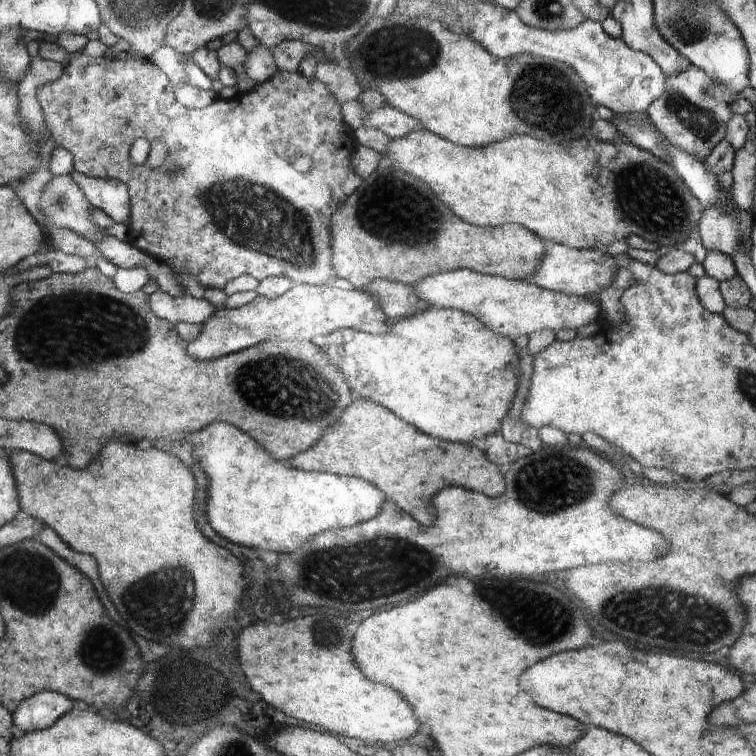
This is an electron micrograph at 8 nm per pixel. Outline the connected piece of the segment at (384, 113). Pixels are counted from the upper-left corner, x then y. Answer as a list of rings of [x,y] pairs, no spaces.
[[[388,105],[366,112],[367,118],[364,120],[364,126],[380,129],[391,139],[401,139],[422,128],[417,118],[412,118],[409,114]]]

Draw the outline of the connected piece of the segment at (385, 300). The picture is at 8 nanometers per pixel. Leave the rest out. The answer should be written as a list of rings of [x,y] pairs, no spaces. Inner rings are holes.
[[[378,281],[368,292],[376,293],[380,297],[383,309],[394,320],[412,318],[432,308],[424,302],[413,285],[400,281]]]

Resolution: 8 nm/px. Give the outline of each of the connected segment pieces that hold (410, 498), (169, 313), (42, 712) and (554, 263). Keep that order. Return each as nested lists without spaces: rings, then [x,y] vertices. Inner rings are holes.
[[[354,400],[352,406],[348,406],[348,410],[340,414],[340,418],[330,420],[330,424],[311,450],[296,454],[290,464],[300,470],[334,472],[364,478],[380,486],[380,490],[384,490],[398,506],[404,506],[404,510],[408,510],[408,514],[412,514],[414,518],[420,518],[424,526],[436,524],[436,510],[430,502],[420,504],[416,476],[422,476],[422,480],[426,478],[428,486],[432,478],[432,496],[440,492],[440,488],[448,487],[464,487],[488,496],[500,497],[503,496],[504,490],[507,490],[498,465],[493,463],[485,452],[474,448],[474,444],[454,444],[424,436],[420,430],[408,426],[390,410],[370,400]],[[416,464],[424,464],[426,468],[418,470]]]
[[[159,291],[149,296],[152,310],[161,319],[175,323],[196,323],[203,325],[216,312],[211,302],[204,297],[194,298],[187,292],[179,295],[171,295],[164,291]]]
[[[38,692],[28,697],[14,713],[18,731],[31,733],[35,730],[50,728],[61,716],[72,710],[72,699],[58,692]]]
[[[554,241],[545,243],[546,254],[540,261],[539,268],[528,278],[528,282],[555,293],[578,295],[579,297],[587,297],[588,294],[598,295],[601,290],[612,284],[616,272],[624,261],[621,258],[613,257],[604,250],[575,249]]]

